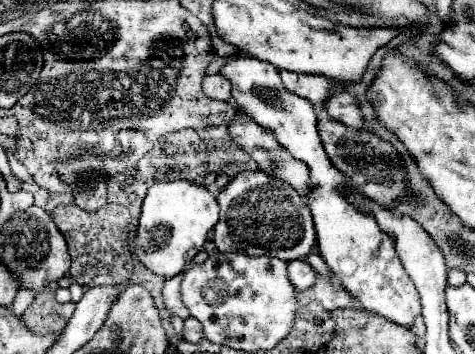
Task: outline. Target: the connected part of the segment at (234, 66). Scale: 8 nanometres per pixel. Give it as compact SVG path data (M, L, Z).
M234 54L220 68L220 74L230 80L232 98L236 100L238 108L250 114L260 126L274 130L278 142L286 146L294 158L304 160L310 166L310 180L314 184L314 190L306 198L306 204L314 216L320 256L324 258L330 272L362 304L364 310L380 314L400 326L412 328L414 320L422 314L418 292L394 252L394 240L390 238L390 234L382 232L372 216L356 210L340 194L340 188L348 186L350 182L334 168L322 148L312 104L306 102L306 98L290 94L282 86L278 70L258 58Z

